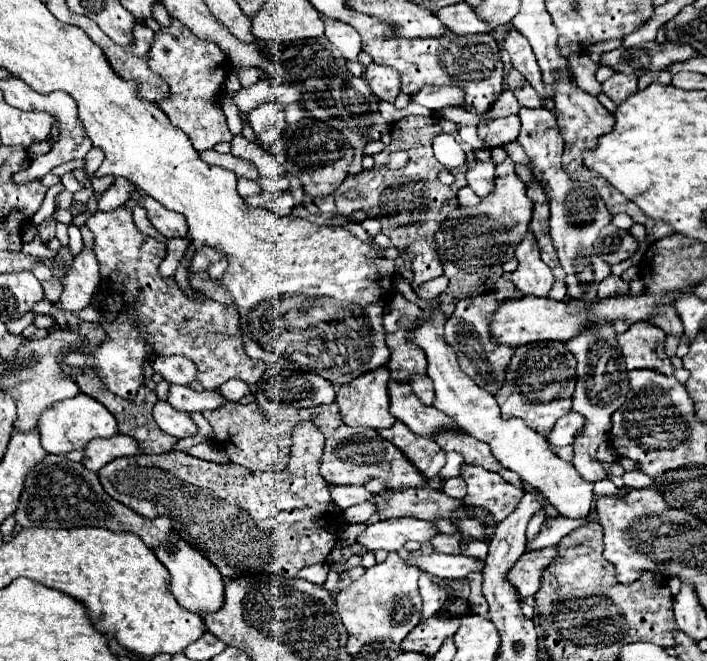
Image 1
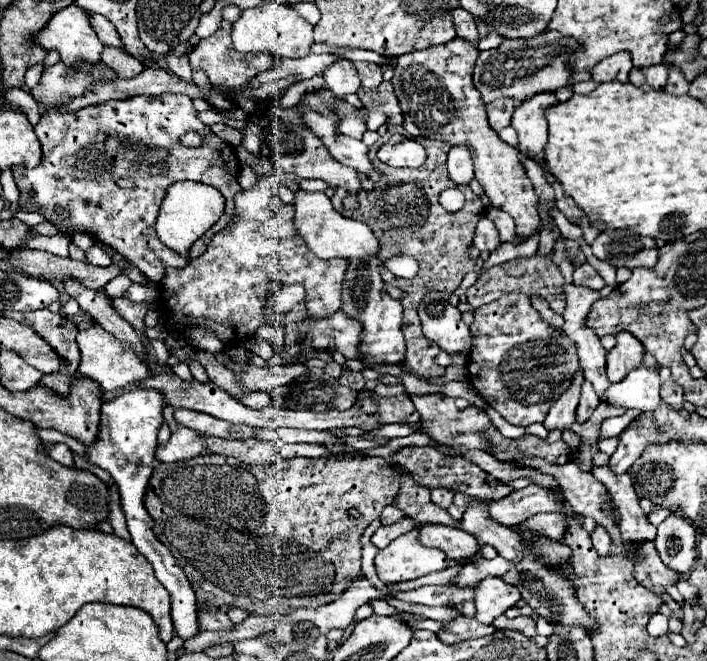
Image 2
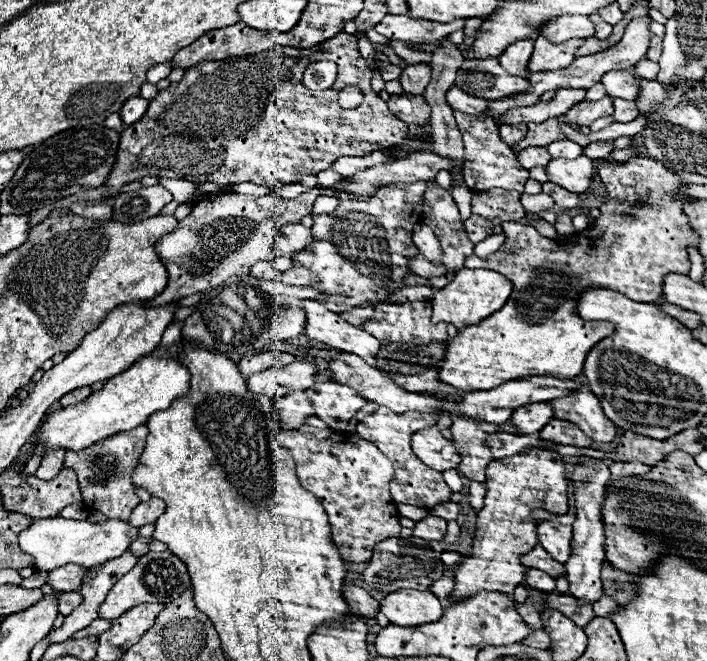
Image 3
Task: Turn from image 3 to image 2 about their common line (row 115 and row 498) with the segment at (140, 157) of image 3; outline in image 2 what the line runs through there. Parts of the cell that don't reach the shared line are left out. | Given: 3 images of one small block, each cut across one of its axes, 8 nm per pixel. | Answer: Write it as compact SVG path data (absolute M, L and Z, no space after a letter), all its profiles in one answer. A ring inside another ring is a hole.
M204 454L204 456L196 456L190 460L182 460L182 462L172 462L172 464L160 464L154 474L152 474L152 484L150 490L144 496L144 506L148 510L148 514L154 520L154 534L156 538L174 554L174 558L178 560L180 568L184 570L184 574L188 576L188 582L196 594L198 600L198 610L200 604L208 604L210 608L222 608L222 606L236 606L236 608L244 608L254 616L284 616L288 612L294 612L296 608L316 608L320 604L328 604L332 600L336 600L336 596L340 596L348 584L352 580L358 580L362 576L360 572L360 536L366 530L366 526L380 516L382 508L388 506L392 502L392 498L398 492L398 474L390 468L388 460L382 457L353 457L353 456L330 456L326 460L314 460L314 458L288 458L288 460L280 460L274 464L266 464L266 466L258 466L252 468L248 464L242 464L236 458L228 458L228 456L220 456L220 454ZM348 508L356 508L360 512L358 518L352 518L346 510Z

